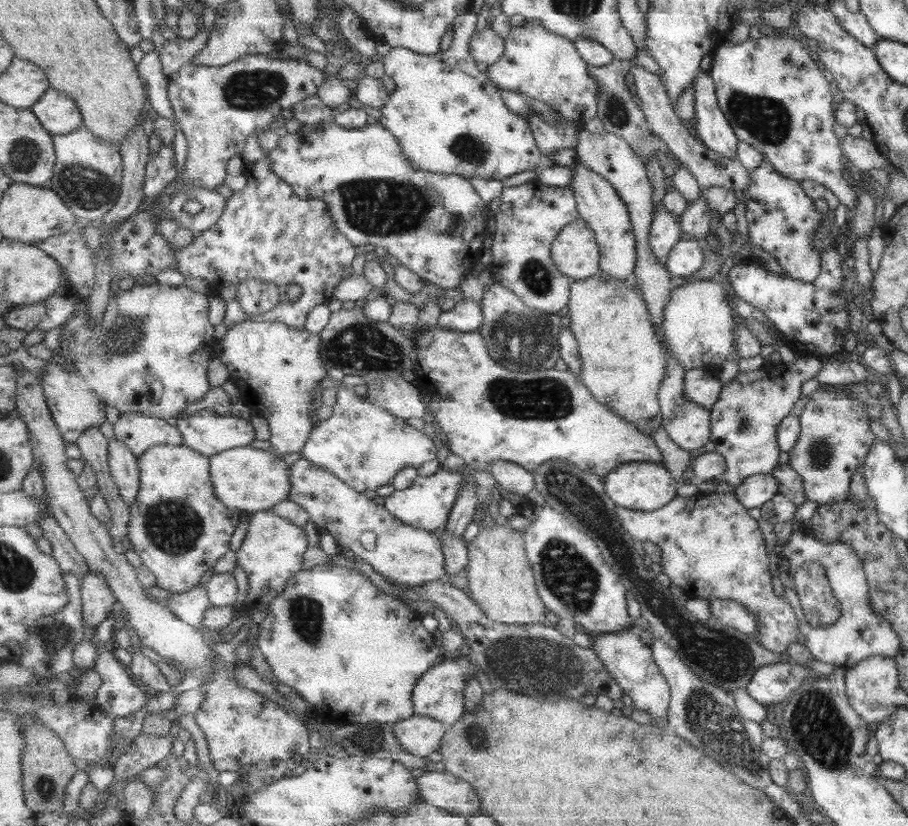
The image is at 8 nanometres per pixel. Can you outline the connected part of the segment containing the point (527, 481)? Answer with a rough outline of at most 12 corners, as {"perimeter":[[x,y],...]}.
{"perimeter":[[494,461],[489,471],[524,499],[535,473],[516,462]]}

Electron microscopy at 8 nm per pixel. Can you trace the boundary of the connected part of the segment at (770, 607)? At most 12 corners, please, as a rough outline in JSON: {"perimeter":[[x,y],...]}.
{"perimeter":[[733,491],[616,508],[689,599],[730,600],[757,644],[800,636],[766,541]]}

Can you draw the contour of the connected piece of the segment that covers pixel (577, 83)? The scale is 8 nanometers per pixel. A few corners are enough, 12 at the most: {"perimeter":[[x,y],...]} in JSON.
{"perimeter":[[528,20],[490,81],[578,123],[602,83],[575,41]]}

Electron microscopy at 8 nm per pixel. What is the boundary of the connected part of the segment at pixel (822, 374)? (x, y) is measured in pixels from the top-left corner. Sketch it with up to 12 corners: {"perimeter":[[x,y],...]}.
{"perimeter":[[859,357],[822,364],[820,385],[844,387],[870,379]]}

